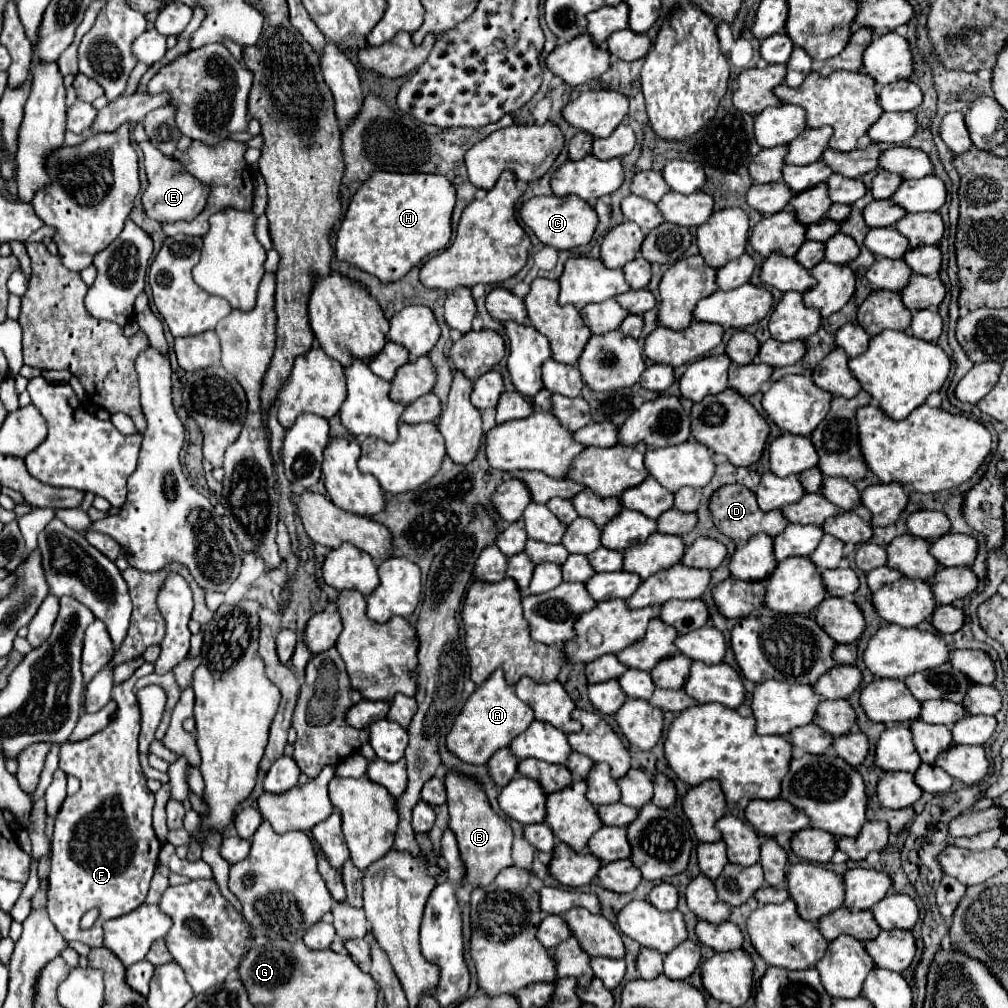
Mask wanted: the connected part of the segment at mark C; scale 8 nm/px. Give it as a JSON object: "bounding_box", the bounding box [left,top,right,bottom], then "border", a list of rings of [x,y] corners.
{"bounding_box":[519,196,597,250],"border":[[[537,196],[521,204],[519,208],[521,220],[535,232],[535,236],[557,250],[571,250],[575,246],[585,246],[591,242],[593,232],[597,228],[597,214],[595,210],[577,196]]]}

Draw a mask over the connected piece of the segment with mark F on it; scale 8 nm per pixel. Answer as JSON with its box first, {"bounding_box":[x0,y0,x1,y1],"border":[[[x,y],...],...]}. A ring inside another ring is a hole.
{"bounding_box":[47,682,161,948],"border":[[[121,682],[121,684],[115,684],[113,692],[111,692],[111,700],[117,704],[117,710],[115,710],[115,718],[103,728],[99,730],[97,734],[93,734],[91,738],[87,740],[81,740],[81,742],[65,742],[61,746],[61,762],[59,762],[59,768],[65,772],[65,774],[71,774],[75,778],[79,778],[81,782],[81,788],[77,794],[73,796],[67,796],[59,814],[57,814],[57,820],[55,820],[55,830],[53,830],[53,842],[51,842],[51,874],[49,874],[49,890],[47,890],[47,912],[49,912],[49,918],[51,922],[55,924],[55,928],[63,934],[65,940],[79,940],[91,948],[99,948],[103,946],[103,922],[109,920],[109,918],[117,918],[117,916],[123,916],[123,914],[129,914],[131,910],[139,908],[147,896],[147,890],[149,890],[149,882],[153,878],[153,872],[157,868],[157,856],[159,856],[159,850],[161,850],[161,844],[155,836],[155,830],[153,830],[153,824],[151,824],[151,810],[149,814],[145,812],[145,808],[153,806],[153,794],[149,792],[147,788],[147,778],[139,766],[139,750],[138,750],[138,737],[139,737],[139,724],[141,724],[141,714],[139,714],[139,704],[135,694],[133,694],[133,684],[127,684],[127,682]],[[81,800],[87,800],[87,806],[83,806],[83,812],[79,808],[79,802]],[[89,804],[95,804],[95,812],[89,812],[85,814],[85,808],[89,808]],[[91,908],[99,908],[101,914],[99,914],[99,928],[89,928],[89,930],[81,930],[79,928],[79,920],[81,916],[91,910]]]}

